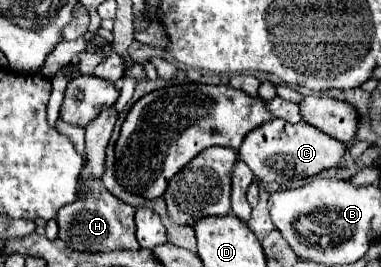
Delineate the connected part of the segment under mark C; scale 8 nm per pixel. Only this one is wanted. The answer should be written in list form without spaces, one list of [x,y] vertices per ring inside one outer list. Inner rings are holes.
[[[267,120],[263,126],[251,130],[251,134],[247,134],[247,138],[243,140],[241,148],[239,148],[239,158],[253,170],[255,178],[261,182],[289,182],[293,178],[301,180],[301,178],[309,178],[319,174],[321,170],[333,168],[339,164],[339,160],[343,158],[347,146],[323,132],[319,132],[317,128],[309,126],[307,122],[297,122],[297,124],[289,124],[283,120]],[[277,156],[285,158],[283,168],[275,168],[277,164]]]

